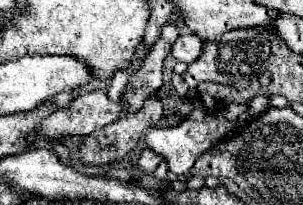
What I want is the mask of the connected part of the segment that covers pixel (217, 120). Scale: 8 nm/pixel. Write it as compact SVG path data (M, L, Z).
M257 94L248 105L248 110L239 116L239 122L229 122L221 112L213 112L213 110L205 110L205 106L197 106L181 124L171 126L171 128L149 128L145 134L145 144L159 152L167 162L169 162L169 170L175 174L187 174L193 166L193 162L197 160L199 154L203 154L205 150L209 150L211 146L215 146L223 136L233 134L238 128L241 128L245 122L261 116L267 108L269 108L269 98L267 94Z

